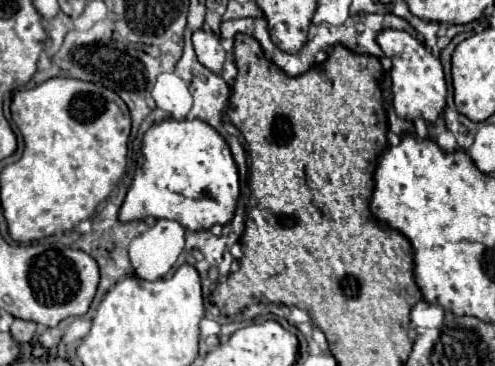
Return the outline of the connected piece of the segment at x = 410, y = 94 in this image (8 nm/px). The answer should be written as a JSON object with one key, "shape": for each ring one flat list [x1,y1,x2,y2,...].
{"shape":[[384,30,378,36,378,44,384,54,392,60,392,94,394,94,394,110,402,120,414,122,416,118,426,120,428,124,436,124,438,116,446,108,446,80,440,60,436,60,426,46,422,46,416,38,400,30]]}

